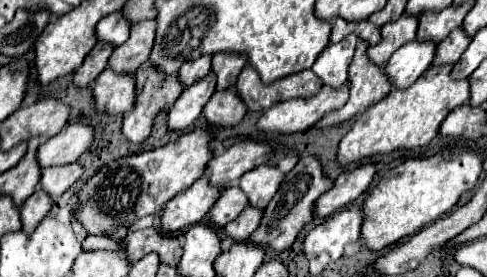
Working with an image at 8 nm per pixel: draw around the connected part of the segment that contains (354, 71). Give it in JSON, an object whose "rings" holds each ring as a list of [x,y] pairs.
{"rings":[[[358,43],[354,61],[348,71],[350,79],[350,97],[346,105],[338,111],[332,111],[326,115],[326,119],[320,119],[316,127],[332,127],[340,121],[352,119],[364,109],[368,109],[372,103],[378,103],[390,93],[390,79],[386,79],[386,73],[382,71],[382,65],[372,65],[366,55],[368,43]]]}

